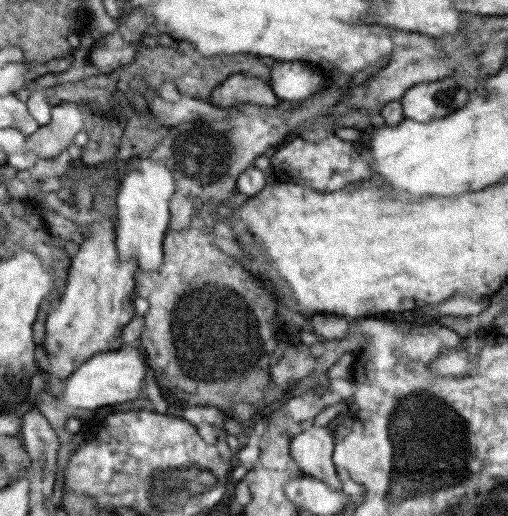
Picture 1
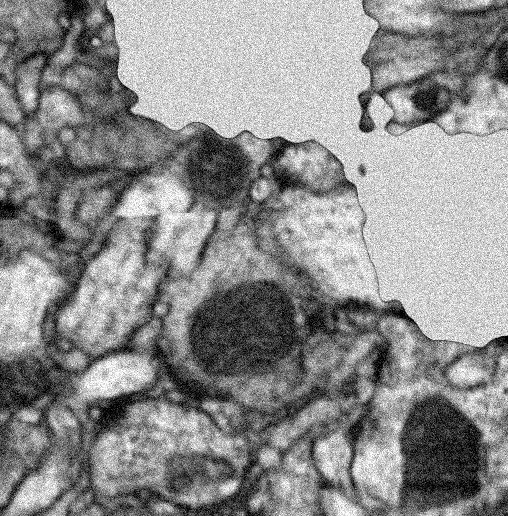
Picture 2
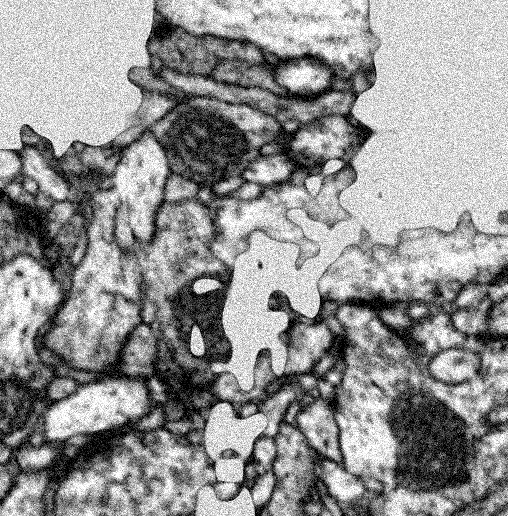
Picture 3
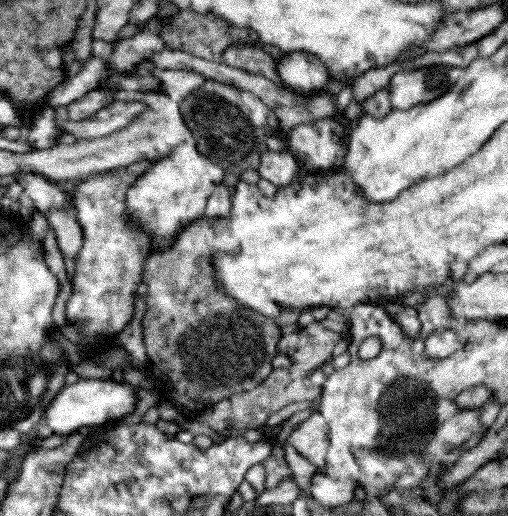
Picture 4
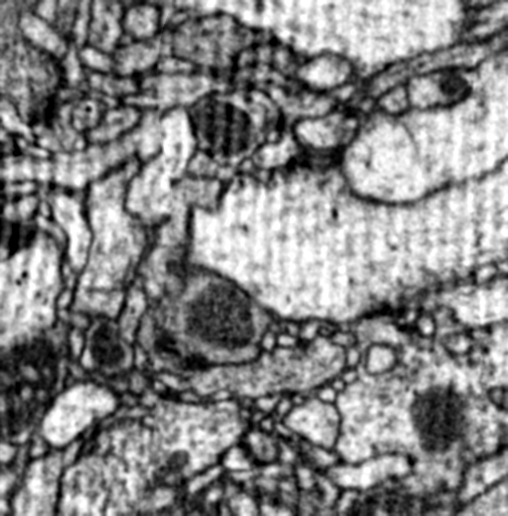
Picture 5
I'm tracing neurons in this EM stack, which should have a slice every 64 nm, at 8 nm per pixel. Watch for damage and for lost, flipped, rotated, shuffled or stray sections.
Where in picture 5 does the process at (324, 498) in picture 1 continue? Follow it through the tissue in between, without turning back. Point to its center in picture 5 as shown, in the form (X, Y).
(371, 474)

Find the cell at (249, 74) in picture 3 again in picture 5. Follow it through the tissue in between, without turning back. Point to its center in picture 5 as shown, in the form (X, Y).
(281, 59)

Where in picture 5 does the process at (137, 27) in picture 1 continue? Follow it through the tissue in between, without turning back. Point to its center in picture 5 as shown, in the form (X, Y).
(142, 20)

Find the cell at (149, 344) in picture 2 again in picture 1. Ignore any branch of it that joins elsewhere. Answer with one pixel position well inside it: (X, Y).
(131, 333)

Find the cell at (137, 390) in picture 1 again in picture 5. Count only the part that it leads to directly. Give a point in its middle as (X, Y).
(85, 405)

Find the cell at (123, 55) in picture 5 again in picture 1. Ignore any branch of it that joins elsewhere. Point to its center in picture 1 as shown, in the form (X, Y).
(109, 54)

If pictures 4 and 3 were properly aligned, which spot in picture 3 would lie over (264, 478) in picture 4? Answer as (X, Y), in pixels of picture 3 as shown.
(275, 458)

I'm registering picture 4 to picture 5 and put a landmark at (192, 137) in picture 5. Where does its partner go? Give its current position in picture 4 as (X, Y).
(194, 131)

